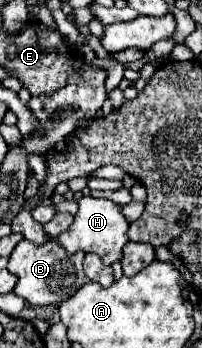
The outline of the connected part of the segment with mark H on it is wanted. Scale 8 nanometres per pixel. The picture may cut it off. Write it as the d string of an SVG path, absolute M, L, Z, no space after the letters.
M82 196L78 204L80 208L74 216L72 226L66 232L62 232L62 236L58 236L56 240L68 254L74 254L78 250L96 252L104 264L118 262L122 258L122 248L128 242L128 228L130 228L130 222L122 214L122 206L106 198L94 198L94 196Z

